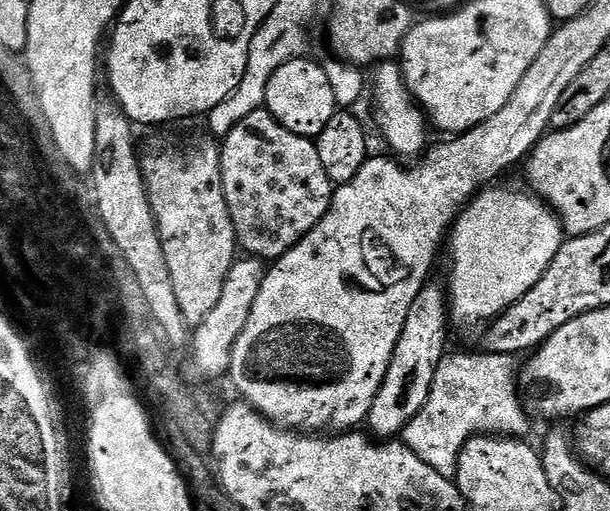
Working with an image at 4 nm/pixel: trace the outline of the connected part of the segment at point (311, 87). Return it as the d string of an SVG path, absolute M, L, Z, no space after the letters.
M300 58L285 62L267 83L266 111L285 130L298 136L317 138L325 126L329 126L329 118L337 111L333 86L327 77L326 67L321 63L314 64L311 58Z

